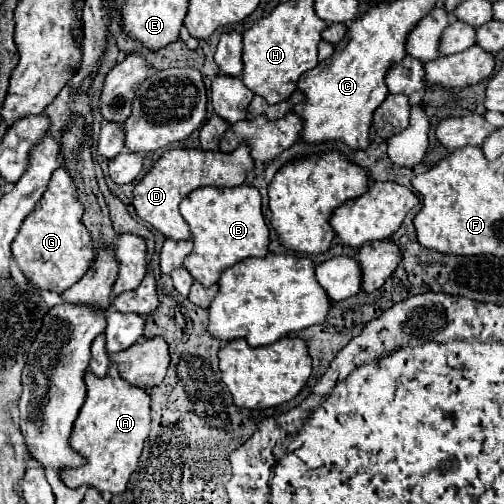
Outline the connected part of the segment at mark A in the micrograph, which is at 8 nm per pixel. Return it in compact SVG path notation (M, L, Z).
M101 334L91 344L91 364L89 364L89 370L85 372L87 398L83 408L79 410L79 416L75 420L75 426L69 438L71 446L89 462L81 468L61 472L61 480L69 488L79 488L87 484L87 486L95 486L99 492L123 494L127 488L129 476L137 468L143 442L151 430L151 398L147 390L125 382L119 376L117 366L115 364L109 366L109 364L111 362L105 348L105 336Z

